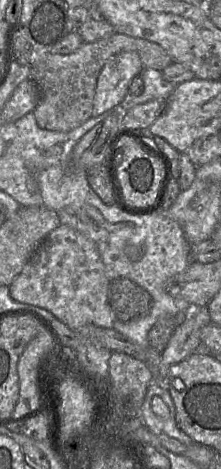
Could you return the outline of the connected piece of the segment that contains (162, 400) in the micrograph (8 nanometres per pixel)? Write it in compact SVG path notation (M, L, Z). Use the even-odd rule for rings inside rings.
M155 382L149 384L141 408L143 424L155 435L167 435L185 446L193 440L185 434L175 420L175 406L168 389L162 389Z

